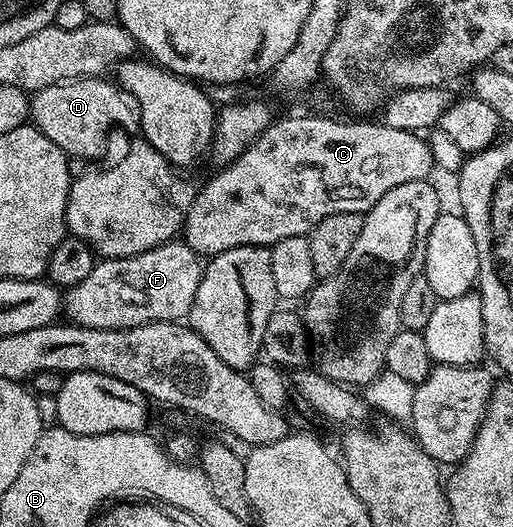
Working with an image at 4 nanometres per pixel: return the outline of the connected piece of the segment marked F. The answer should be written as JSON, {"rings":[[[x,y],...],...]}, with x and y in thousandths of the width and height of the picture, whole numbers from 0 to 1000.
{"rings":[[[339,454],[253,488],[209,488],[191,493],[177,522],[162,537],[133,543],[123,564],[123,594],[144,617],[177,620],[185,628],[209,624],[253,624],[304,609],[343,609],[366,603],[372,575],[380,575],[380,552],[388,552],[388,529],[396,509],[394,490],[361,463],[359,455]]]}

